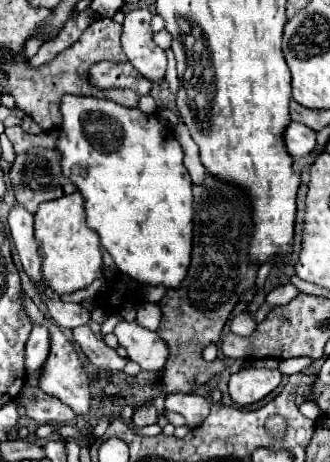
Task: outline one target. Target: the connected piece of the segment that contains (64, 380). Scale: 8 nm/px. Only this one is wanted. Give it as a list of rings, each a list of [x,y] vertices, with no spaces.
[[[23,294],[21,296],[21,302],[23,302],[23,308],[31,320],[31,324],[37,324],[37,326],[45,326],[49,330],[49,340],[51,340],[51,346],[49,346],[49,356],[45,360],[45,364],[41,366],[41,374],[39,374],[39,388],[49,394],[49,396],[55,396],[59,398],[63,404],[67,404],[77,416],[81,414],[87,414],[89,410],[89,398],[91,398],[91,392],[89,392],[89,382],[87,382],[87,374],[85,374],[85,368],[79,360],[79,356],[75,354],[75,348],[73,344],[61,334],[61,330],[49,322],[45,318],[45,314],[37,308],[37,304],[27,296]]]

